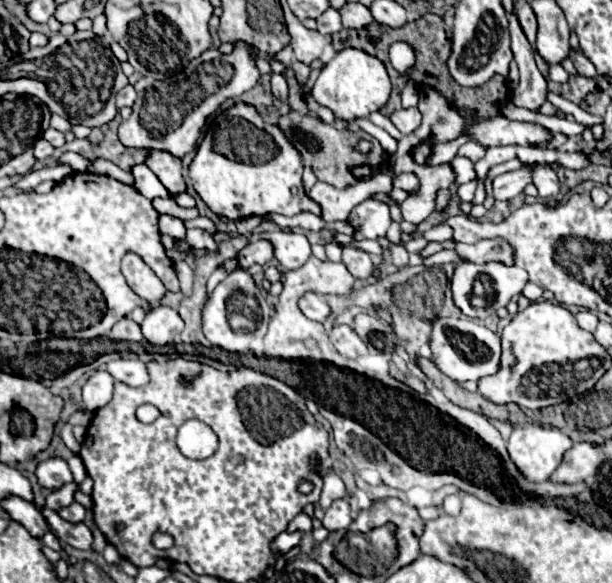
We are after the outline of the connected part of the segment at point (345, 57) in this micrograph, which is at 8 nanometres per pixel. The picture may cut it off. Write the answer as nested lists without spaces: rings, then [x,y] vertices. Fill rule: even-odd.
[[[344,48],[340,50],[320,72],[312,96],[318,104],[330,108],[338,120],[356,120],[356,118],[368,118],[372,112],[380,110],[388,98],[390,98],[390,78],[384,68],[384,64],[366,54],[358,52],[356,48]]]

